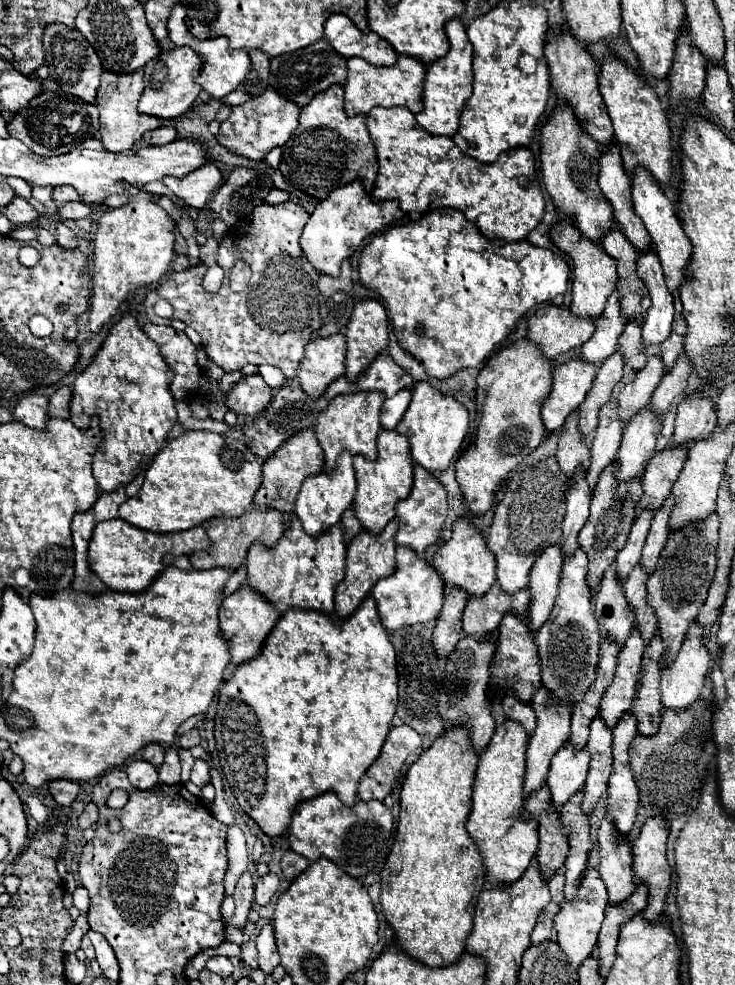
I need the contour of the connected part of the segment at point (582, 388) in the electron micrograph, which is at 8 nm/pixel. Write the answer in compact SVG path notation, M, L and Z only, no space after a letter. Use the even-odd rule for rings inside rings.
M578 359L554 369L552 391L542 405L542 421L548 433L558 431L566 417L582 405L592 387L596 371L598 369L594 369L594 365L582 365Z

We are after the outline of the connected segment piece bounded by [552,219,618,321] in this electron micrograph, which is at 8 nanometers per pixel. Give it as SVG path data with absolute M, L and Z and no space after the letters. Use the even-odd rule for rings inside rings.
M560 219L554 229L552 229L552 241L566 251L572 261L574 261L574 269L572 269L572 305L570 305L570 313L574 317L588 317L588 319L598 319L600 313L604 311L604 305L608 301L608 297L616 291L616 261L600 247L594 245L594 241L586 241L586 237L582 237L582 233L578 233L578 229L574 229L574 225L570 225L570 221L566 223L564 219Z

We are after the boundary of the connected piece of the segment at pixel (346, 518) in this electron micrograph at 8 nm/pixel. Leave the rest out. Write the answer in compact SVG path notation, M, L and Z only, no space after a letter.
M348 507L348 509L344 511L344 515L342 515L342 525L346 527L346 533L344 533L346 543L348 543L356 533L362 531L362 525L358 525L358 517L356 517L356 513L354 513L354 507Z

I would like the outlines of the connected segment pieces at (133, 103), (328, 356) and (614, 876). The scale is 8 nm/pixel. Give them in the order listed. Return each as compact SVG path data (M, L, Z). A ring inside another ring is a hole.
M144 69L132 73L112 73L104 71L98 87L96 107L100 111L100 139L106 147L134 147L142 133L162 127L164 121L154 115L142 115L138 111L138 101L144 91Z
M342 333L328 337L314 337L304 351L304 359L298 365L300 387L310 397L320 397L320 393L334 381L334 377L344 375L344 353L346 341Z
M610 817L602 819L598 829L598 847L600 847L600 879L608 889L608 905L620 905L626 901L636 885L630 873L630 841L618 841L618 833L614 833L614 825L610 825Z

